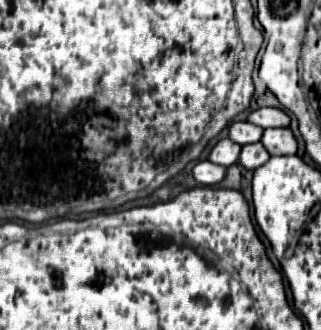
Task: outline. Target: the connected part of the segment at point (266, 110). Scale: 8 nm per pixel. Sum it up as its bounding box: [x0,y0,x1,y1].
[248,107,290,129]

